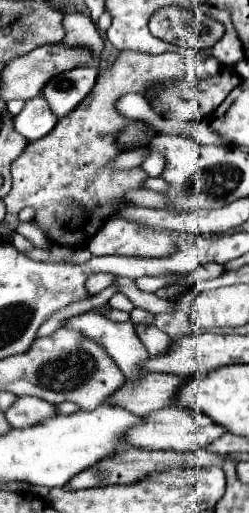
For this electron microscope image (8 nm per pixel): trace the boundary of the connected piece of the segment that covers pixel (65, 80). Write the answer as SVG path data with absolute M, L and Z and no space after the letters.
M81 66L63 72L61 76L55 76L51 82L47 82L43 88L43 98L49 102L51 110L63 118L73 112L77 104L91 92L99 72L99 66Z

